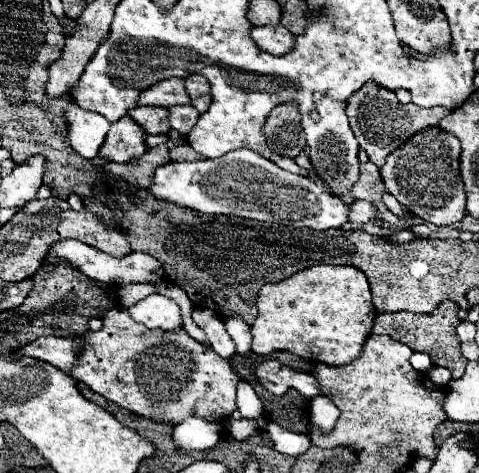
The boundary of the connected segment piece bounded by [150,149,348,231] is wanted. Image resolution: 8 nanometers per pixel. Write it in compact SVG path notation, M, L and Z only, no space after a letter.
M230 151L218 159L202 159L192 163L168 163L154 173L150 191L158 199L192 207L200 213L222 213L256 219L264 223L280 223L290 227L310 227L316 231L340 229L348 217L348 205L340 197L330 195L312 179L288 173L254 151Z

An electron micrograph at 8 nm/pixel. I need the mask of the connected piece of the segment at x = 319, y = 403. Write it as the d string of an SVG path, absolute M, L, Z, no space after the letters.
M314 397L312 399L312 407L310 407L310 417L312 421L322 429L322 431L330 431L333 429L338 417L340 416L340 411L334 403L330 403L330 399L324 399L324 397Z

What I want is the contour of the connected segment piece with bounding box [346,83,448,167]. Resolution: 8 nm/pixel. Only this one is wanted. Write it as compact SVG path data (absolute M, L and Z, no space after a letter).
M366 83L348 103L346 109L350 117L350 127L360 143L360 147L368 153L370 161L378 167L386 163L386 157L396 151L402 143L406 143L412 135L434 127L444 115L448 115L448 109L434 107L434 109L422 109L414 103L402 105L392 91L384 91L384 87L376 87L376 83Z

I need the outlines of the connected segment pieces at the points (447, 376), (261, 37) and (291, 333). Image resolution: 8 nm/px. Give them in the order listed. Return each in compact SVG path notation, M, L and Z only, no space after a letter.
M434 366L427 373L430 380L437 386L446 386L450 380L452 380L451 372L444 367Z
M268 25L268 27L254 27L252 39L258 43L260 49L272 55L286 55L292 51L296 37L282 25Z
M314 265L296 275L264 285L256 299L258 317L252 325L252 351L256 355L268 355L274 351L290 351L308 361L320 361L328 365L346 365L352 359L360 357L362 345L370 335L372 319L376 309L370 299L370 289L366 275L356 267L344 265Z

